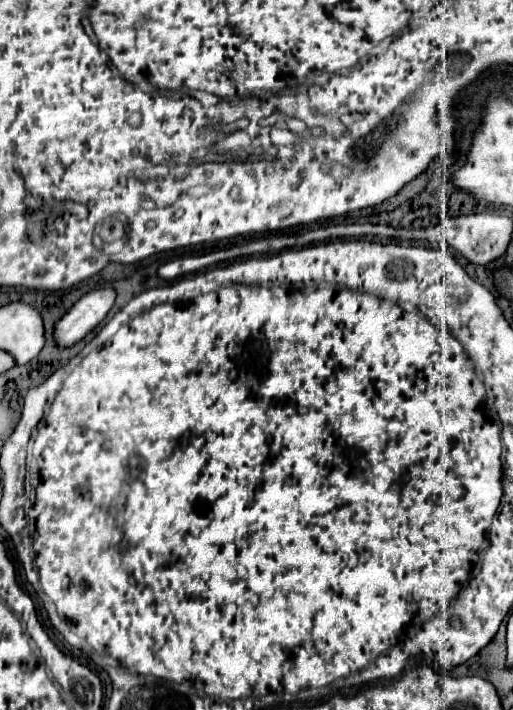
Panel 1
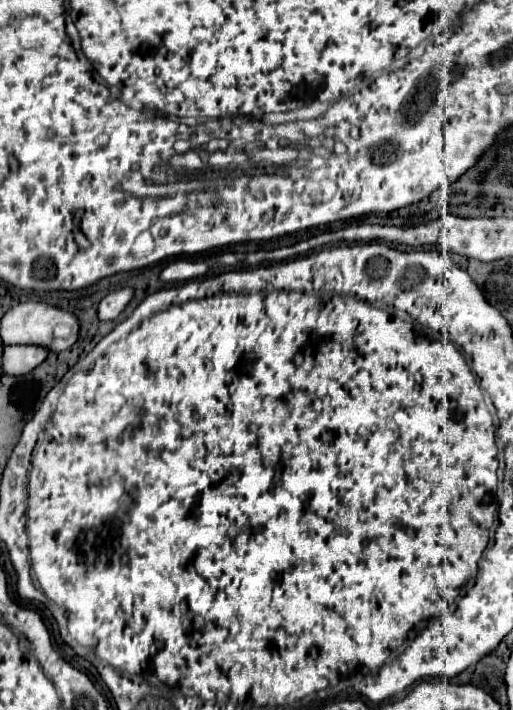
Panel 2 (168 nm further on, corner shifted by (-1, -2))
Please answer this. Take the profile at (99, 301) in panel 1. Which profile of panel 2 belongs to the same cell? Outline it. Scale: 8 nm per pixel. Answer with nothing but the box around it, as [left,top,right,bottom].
[98,286,134,320]

